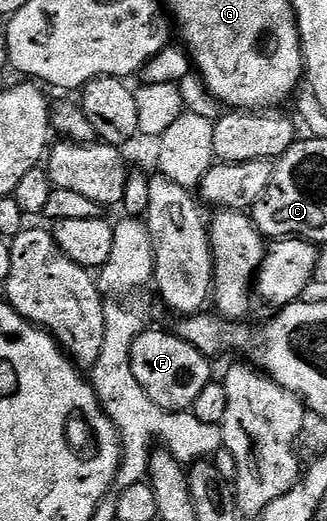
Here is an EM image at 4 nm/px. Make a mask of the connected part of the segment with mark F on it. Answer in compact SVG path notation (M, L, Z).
M146 329L139 333L139 337L135 337L135 345L131 345L131 369L134 370L135 377L139 385L143 385L143 393L147 393L147 397L151 397L151 401L155 401L155 405L164 411L185 413L192 408L195 397L199 397L199 393L203 393L203 389L214 382L213 367L209 363L212 363L210 356L199 353L195 345L187 345L187 341L180 339L172 330Z

